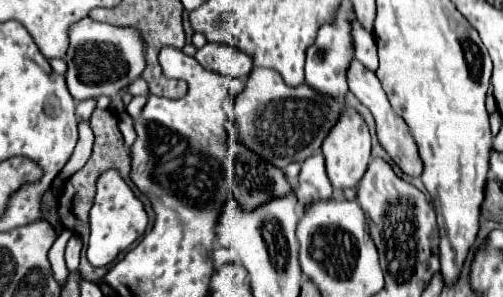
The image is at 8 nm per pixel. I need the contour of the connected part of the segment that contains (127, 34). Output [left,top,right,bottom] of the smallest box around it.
[65,17,147,113]

